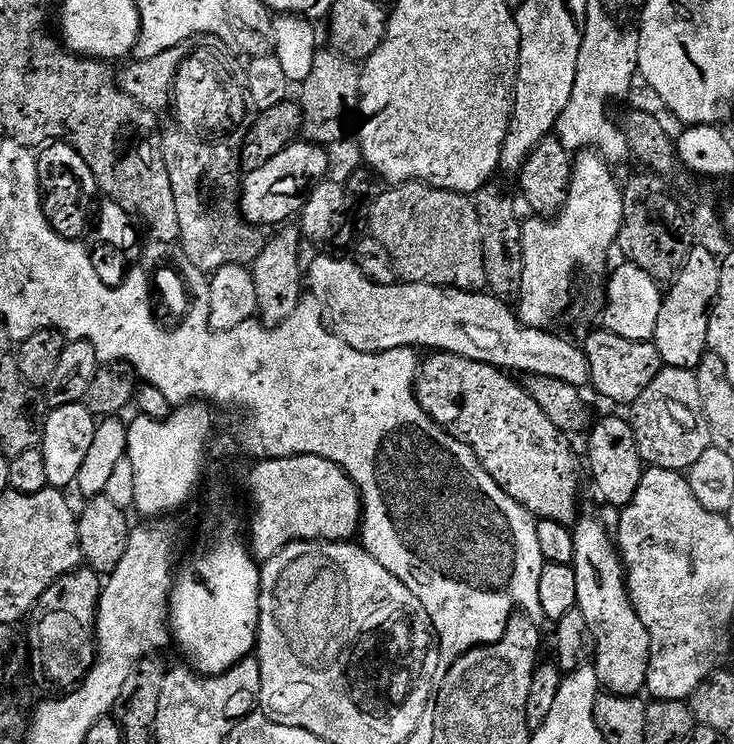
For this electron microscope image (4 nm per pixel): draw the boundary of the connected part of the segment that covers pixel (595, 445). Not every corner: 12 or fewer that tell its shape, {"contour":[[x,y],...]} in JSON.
{"contour":[[627,419],[591,425],[588,464],[615,510],[638,494],[646,465]]}

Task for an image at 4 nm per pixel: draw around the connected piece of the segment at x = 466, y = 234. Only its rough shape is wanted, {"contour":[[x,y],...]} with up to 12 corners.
{"contour":[[423,182],[371,201],[397,277],[485,291],[475,199]]}

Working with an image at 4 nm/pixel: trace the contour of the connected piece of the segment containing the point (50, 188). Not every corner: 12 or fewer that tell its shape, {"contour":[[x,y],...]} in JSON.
{"contour":[[43,145],[36,183],[44,216],[62,238],[90,228],[98,192],[82,154]]}

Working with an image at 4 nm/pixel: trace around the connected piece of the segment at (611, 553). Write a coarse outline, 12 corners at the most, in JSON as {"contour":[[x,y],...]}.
{"contour":[[604,524],[572,528],[594,667],[614,696],[640,696],[650,634]]}

